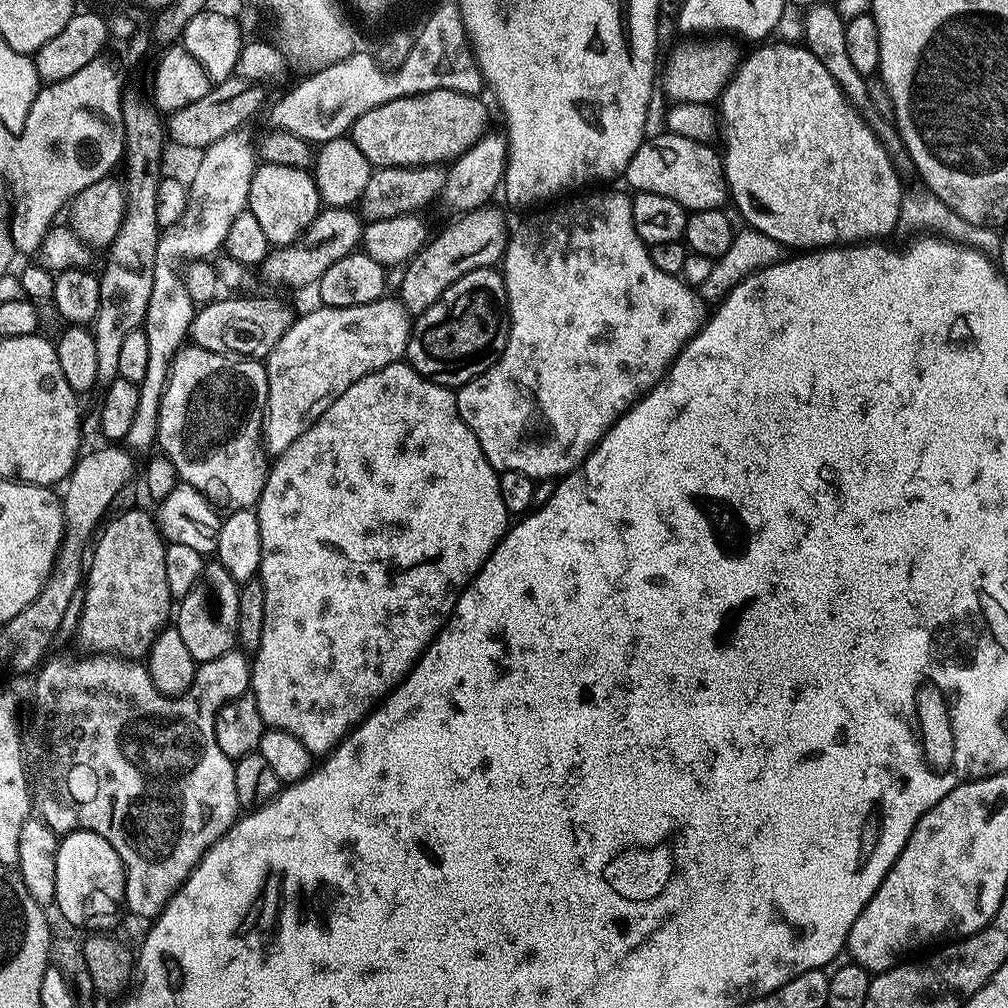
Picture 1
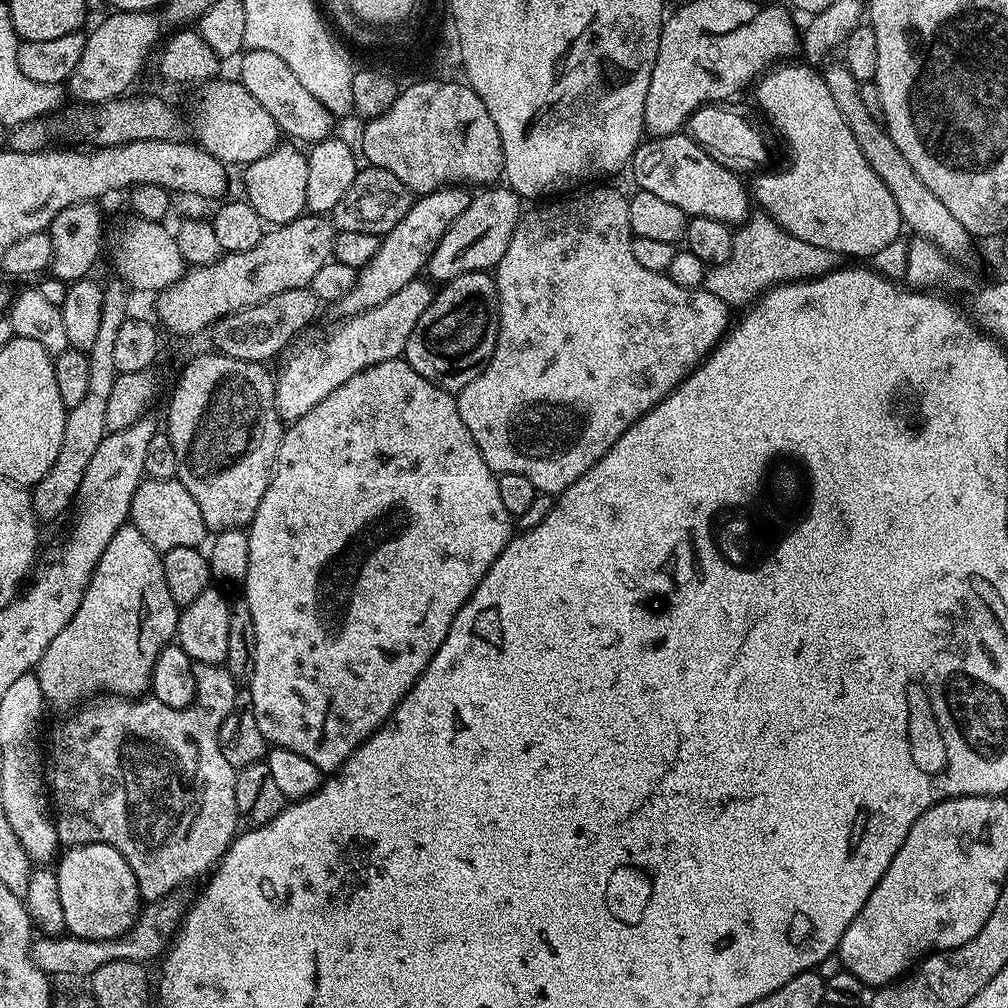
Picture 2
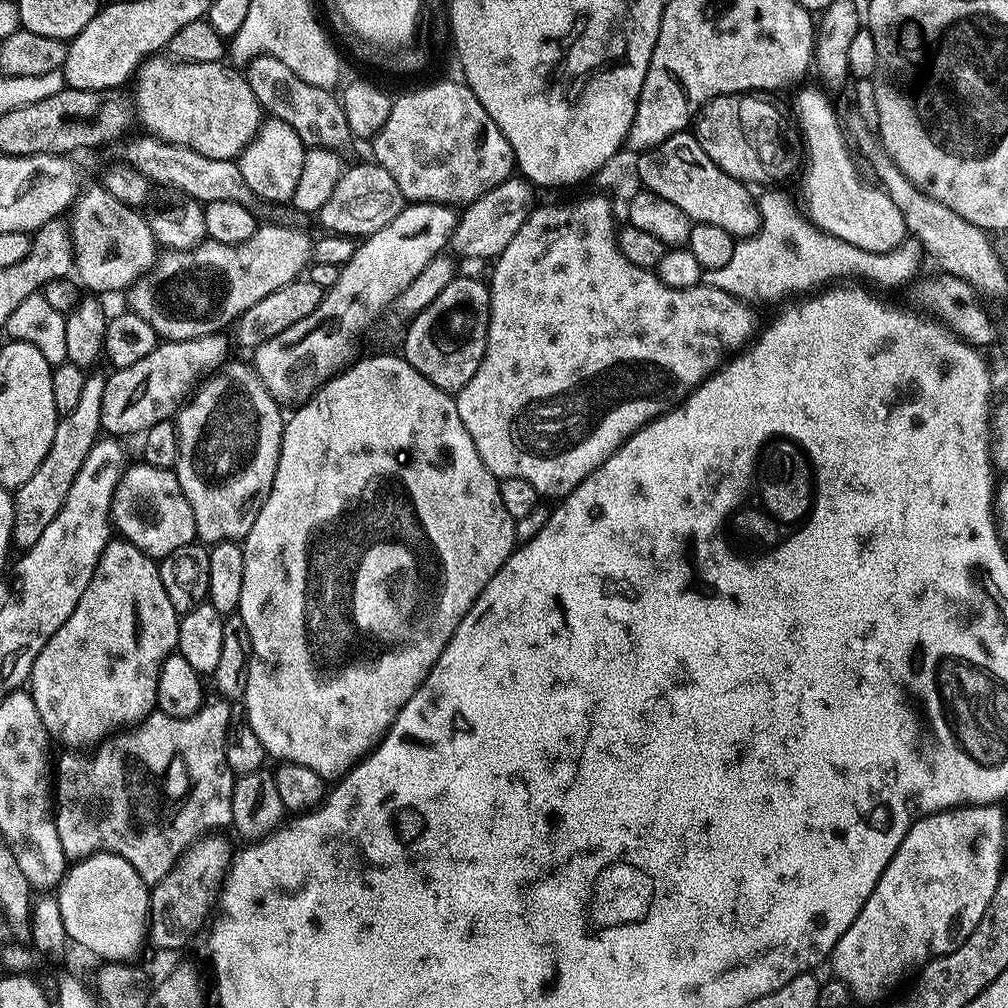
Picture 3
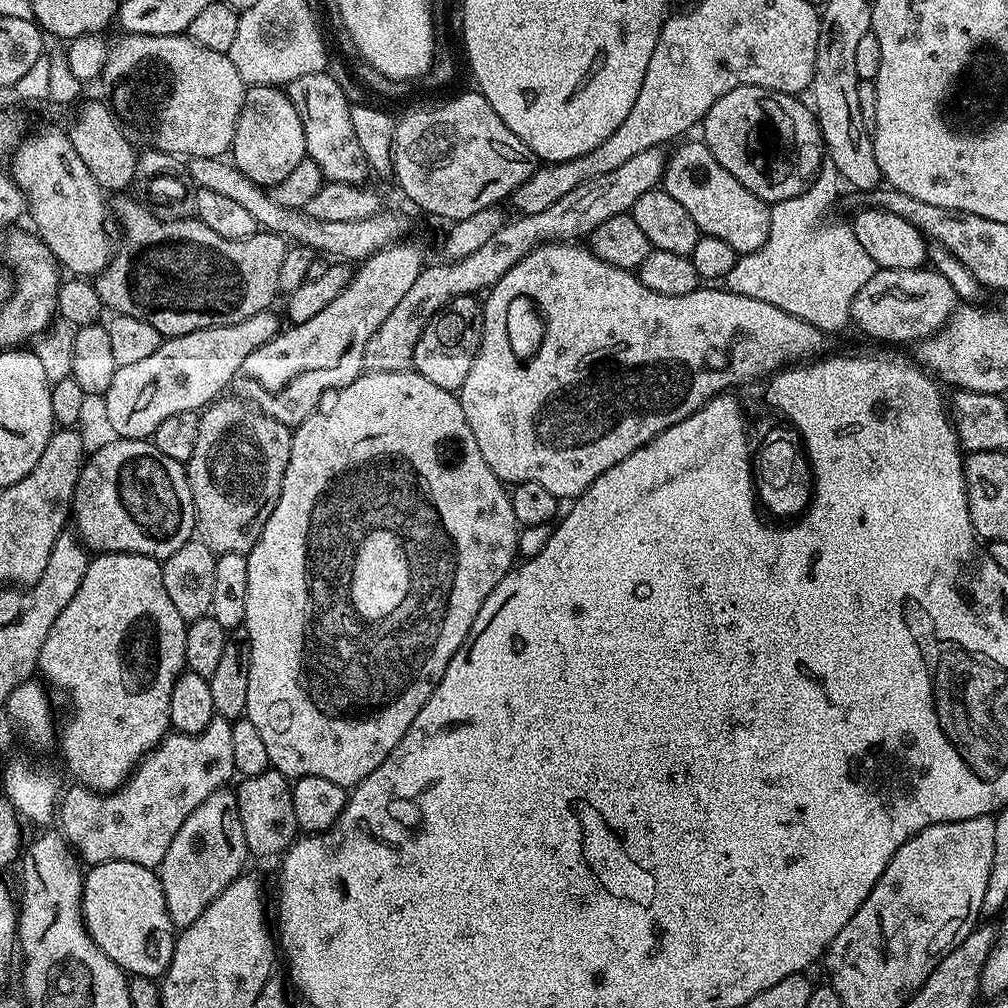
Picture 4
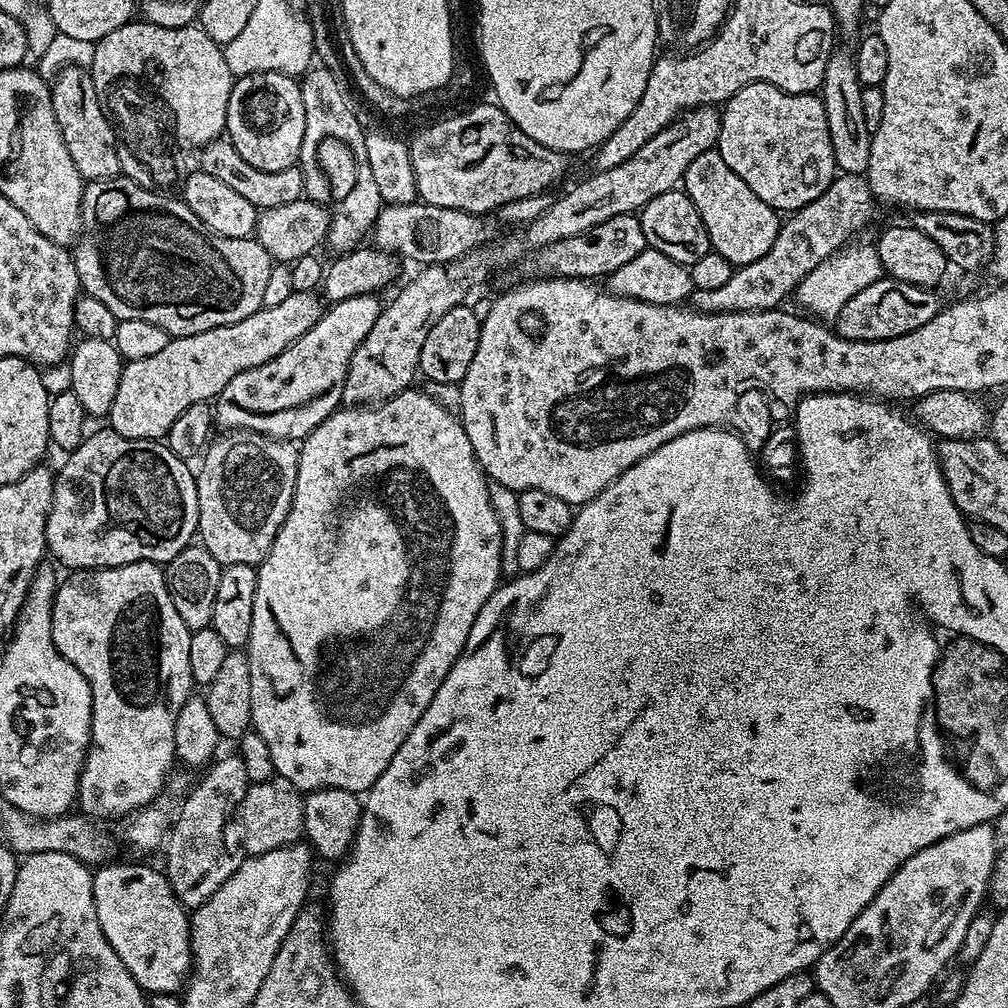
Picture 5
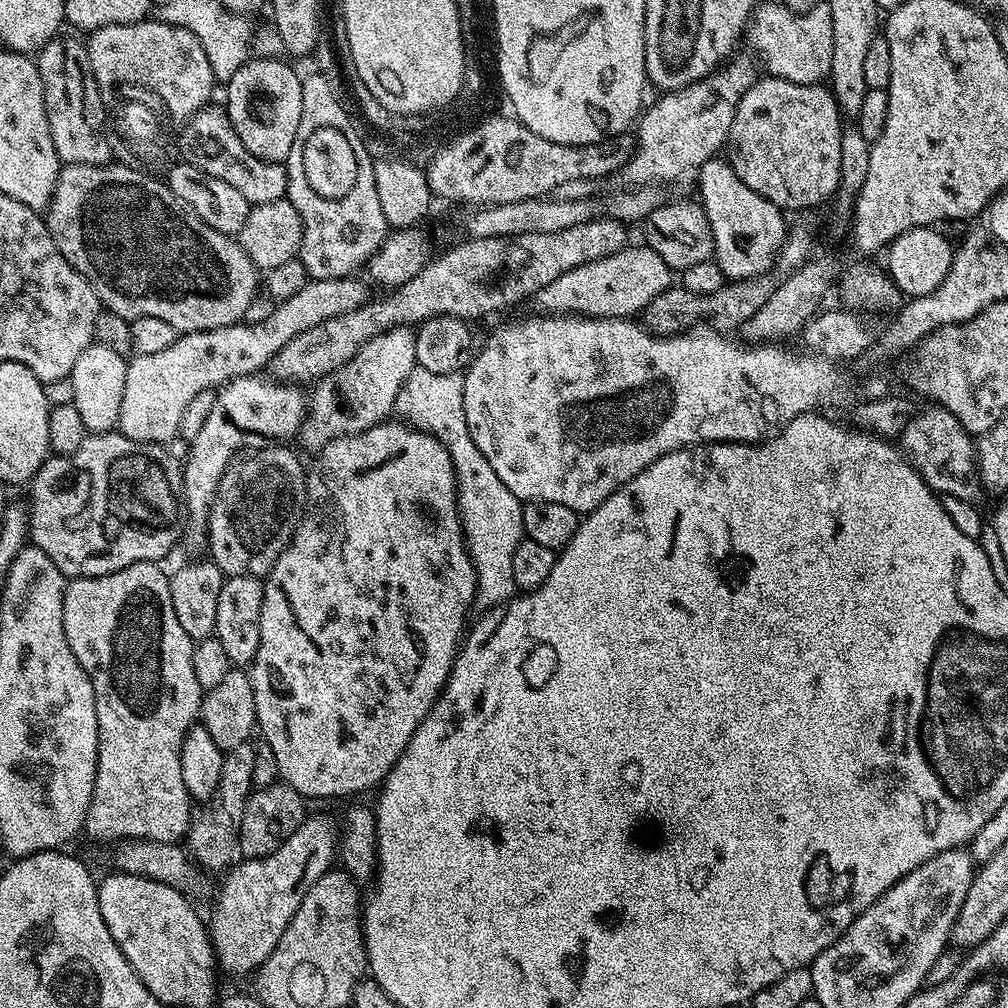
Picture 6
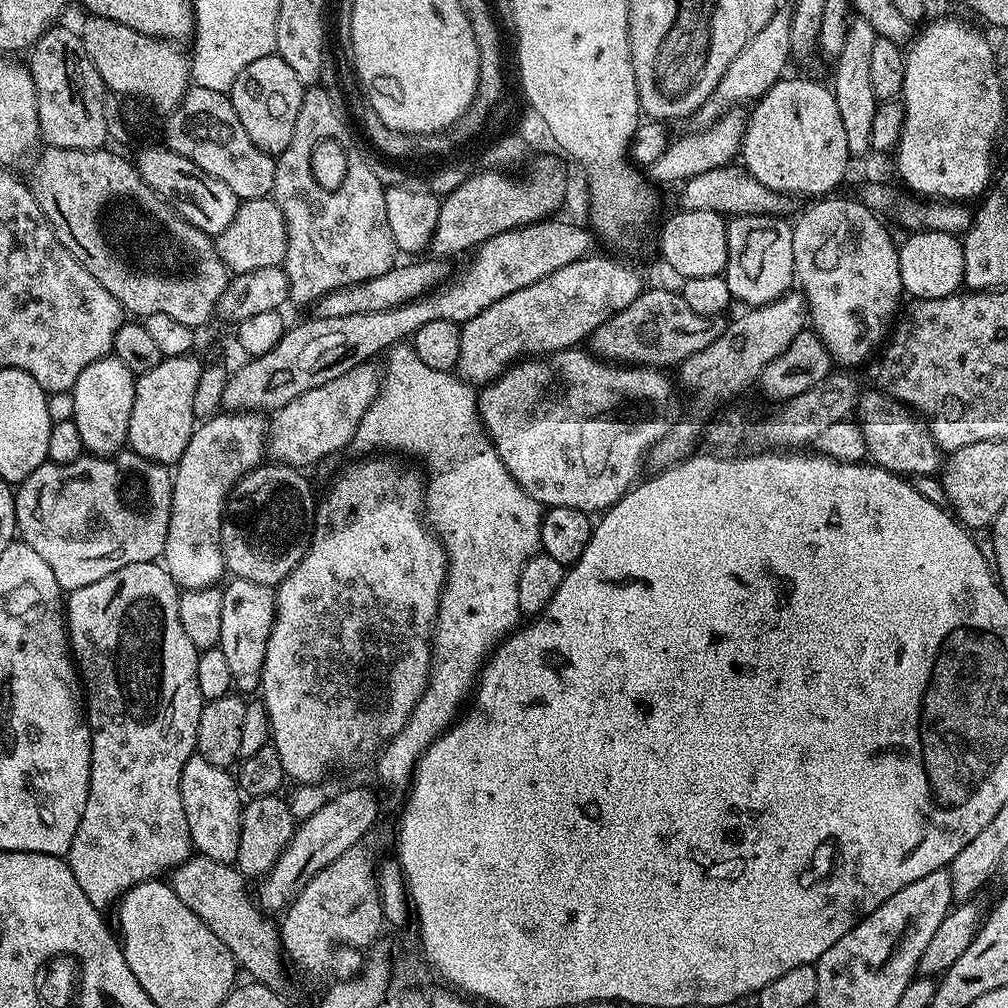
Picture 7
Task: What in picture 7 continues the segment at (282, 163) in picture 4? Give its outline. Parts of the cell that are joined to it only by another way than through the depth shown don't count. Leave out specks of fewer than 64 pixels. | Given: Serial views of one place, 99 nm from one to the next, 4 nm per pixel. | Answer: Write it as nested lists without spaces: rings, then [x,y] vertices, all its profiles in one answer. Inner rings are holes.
[[[275,54],[250,62],[250,66],[238,74],[230,89],[230,99],[238,114],[238,122],[242,122],[242,130],[250,134],[250,142],[254,142],[254,146],[273,158],[279,157],[286,146],[290,146],[304,90],[305,85],[298,82],[298,74],[294,74],[282,57]]]

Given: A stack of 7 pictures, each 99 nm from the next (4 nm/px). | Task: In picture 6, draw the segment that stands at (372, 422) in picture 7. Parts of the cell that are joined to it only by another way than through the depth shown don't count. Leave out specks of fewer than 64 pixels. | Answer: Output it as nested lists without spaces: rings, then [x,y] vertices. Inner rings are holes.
[[[418,366],[402,386],[394,412],[401,421],[420,432],[430,433],[446,446],[456,471],[456,505],[460,507],[464,539],[468,542],[472,565],[476,567],[476,604],[484,610],[503,605],[518,592],[514,582],[514,550],[518,550],[521,540],[525,539],[524,504],[506,490],[490,462],[486,462],[482,450],[474,446],[470,426],[466,426],[463,383],[458,382],[457,374],[433,374],[431,370]],[[451,404],[456,404],[456,436],[444,432],[444,420],[452,416]]]

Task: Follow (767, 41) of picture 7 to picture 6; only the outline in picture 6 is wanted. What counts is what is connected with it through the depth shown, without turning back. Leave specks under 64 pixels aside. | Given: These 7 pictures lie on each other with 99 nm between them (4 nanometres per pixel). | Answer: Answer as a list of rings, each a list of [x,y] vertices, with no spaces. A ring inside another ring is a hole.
[[[733,59],[724,67],[713,72],[711,76],[704,77],[696,84],[680,88],[676,92],[663,93],[659,97],[661,100],[654,101],[652,105],[649,103],[643,109],[638,120],[640,132],[638,131],[637,150],[622,171],[622,178],[626,182],[625,185],[671,185],[671,180],[676,180],[679,176],[686,175],[687,172],[695,173],[707,160],[713,159],[719,153],[716,151],[720,147],[723,149],[727,145],[738,102],[742,102],[742,94],[746,94],[746,90],[750,90],[750,86],[755,84],[758,79],[757,65],[751,59],[748,59],[749,61],[735,60]]]

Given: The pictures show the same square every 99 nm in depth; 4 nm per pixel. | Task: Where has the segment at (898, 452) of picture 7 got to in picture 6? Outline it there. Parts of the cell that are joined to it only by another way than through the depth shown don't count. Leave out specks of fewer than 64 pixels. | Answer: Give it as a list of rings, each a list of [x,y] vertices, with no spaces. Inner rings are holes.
[[[924,406],[908,420],[908,425],[898,437],[899,447],[902,449],[908,461],[914,466],[914,470],[925,480],[928,487],[940,496],[953,496],[963,500],[979,501],[982,485],[980,474],[976,471],[976,446],[973,437],[962,427],[947,410],[939,406]]]

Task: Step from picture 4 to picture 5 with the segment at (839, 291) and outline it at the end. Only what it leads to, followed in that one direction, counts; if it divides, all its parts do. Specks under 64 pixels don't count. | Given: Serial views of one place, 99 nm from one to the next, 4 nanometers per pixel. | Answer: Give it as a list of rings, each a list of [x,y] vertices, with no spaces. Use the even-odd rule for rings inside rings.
[[[860,242],[845,244],[830,258],[826,258],[818,266],[814,266],[814,270],[810,270],[810,274],[806,274],[806,278],[802,278],[802,282],[794,293],[794,300],[805,308],[805,310],[803,309],[805,313],[824,322],[835,321],[842,306],[846,306],[846,302],[850,302],[850,298],[854,298],[854,294],[866,290],[866,286],[878,282],[885,275],[875,243],[856,243]]]

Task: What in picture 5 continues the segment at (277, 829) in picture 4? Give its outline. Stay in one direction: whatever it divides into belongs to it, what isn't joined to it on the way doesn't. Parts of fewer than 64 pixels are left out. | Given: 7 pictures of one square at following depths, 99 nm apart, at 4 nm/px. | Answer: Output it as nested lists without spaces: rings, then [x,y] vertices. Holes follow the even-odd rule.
[[[273,776],[266,782],[249,783],[248,792],[240,807],[240,826],[244,830],[244,851],[257,856],[270,850],[278,850],[287,844],[295,844],[304,836],[304,796],[300,789],[281,776]]]

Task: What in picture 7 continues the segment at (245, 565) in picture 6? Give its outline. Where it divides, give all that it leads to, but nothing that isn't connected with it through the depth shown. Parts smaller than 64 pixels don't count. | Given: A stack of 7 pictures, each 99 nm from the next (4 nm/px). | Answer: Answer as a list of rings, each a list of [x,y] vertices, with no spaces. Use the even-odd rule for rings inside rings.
[[[264,462],[232,487],[224,503],[220,545],[225,569],[235,579],[275,586],[298,566],[308,549],[318,503],[304,476],[301,469],[288,464]]]

